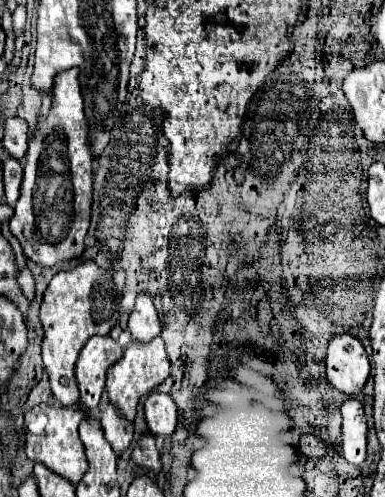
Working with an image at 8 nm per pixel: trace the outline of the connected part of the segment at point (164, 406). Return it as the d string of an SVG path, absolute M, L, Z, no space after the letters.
M153 391L145 401L145 419L151 435L169 437L177 425L177 407L173 397Z

